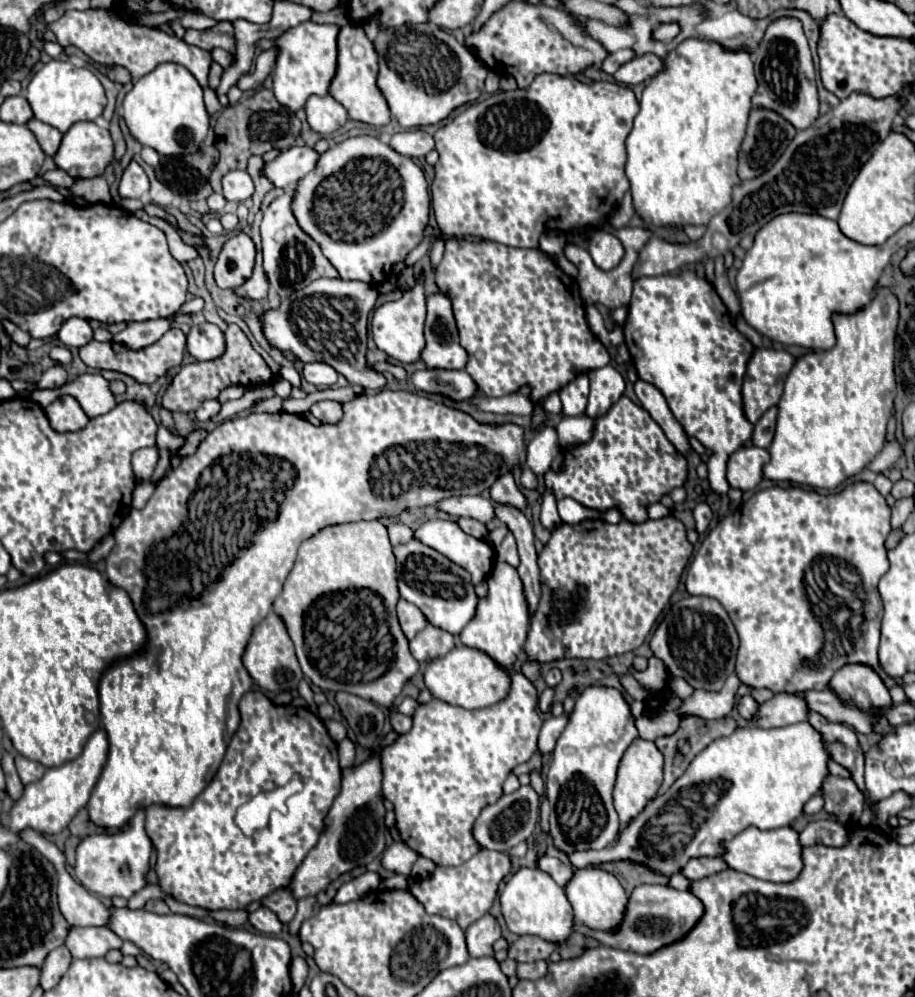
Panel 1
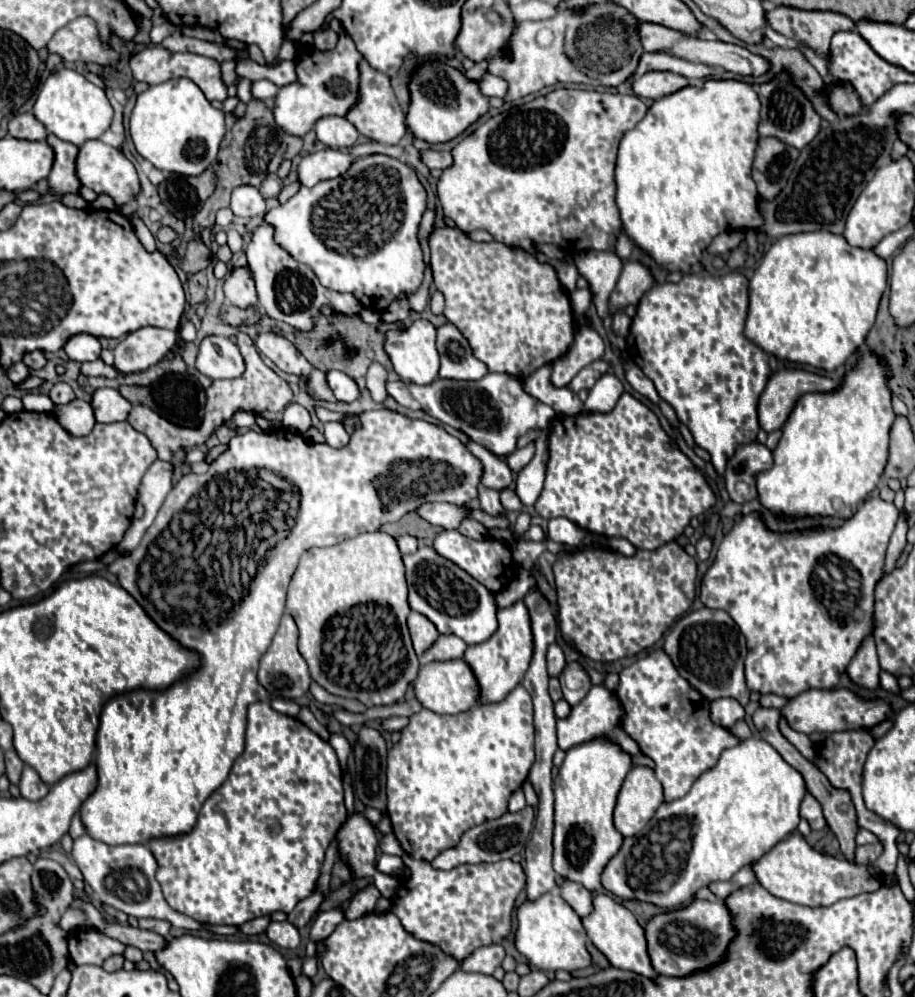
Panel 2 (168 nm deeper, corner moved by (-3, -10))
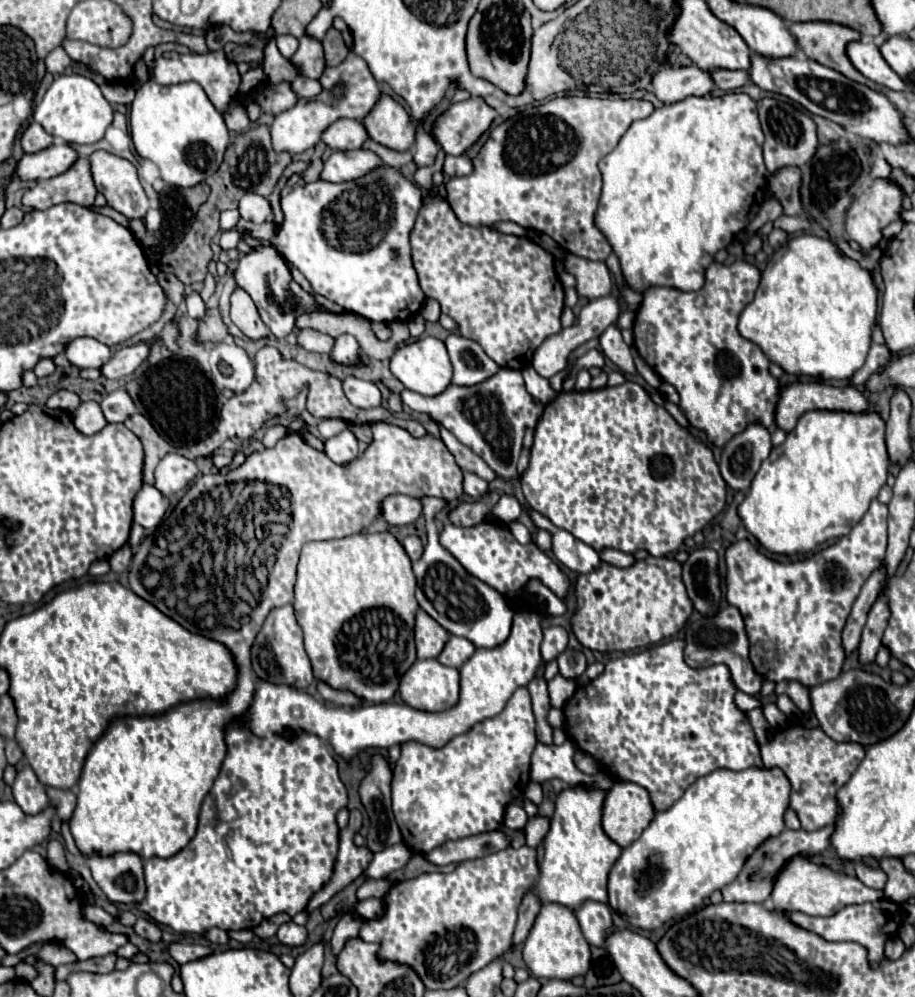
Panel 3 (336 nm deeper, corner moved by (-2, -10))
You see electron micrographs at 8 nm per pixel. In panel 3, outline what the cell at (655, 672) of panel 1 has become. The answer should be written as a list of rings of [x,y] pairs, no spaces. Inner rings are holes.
[[[670,640],[642,652],[610,660],[604,674],[586,686],[578,686],[564,708],[566,732],[572,742],[580,750],[598,758],[612,774],[626,782],[644,786],[650,792],[656,812],[668,810],[684,790],[696,782],[696,778],[706,776],[716,768],[744,770],[750,766],[762,766],[752,726],[746,714],[734,704],[736,688],[730,680],[728,668],[718,664],[694,670],[684,662],[682,650],[684,640]]]

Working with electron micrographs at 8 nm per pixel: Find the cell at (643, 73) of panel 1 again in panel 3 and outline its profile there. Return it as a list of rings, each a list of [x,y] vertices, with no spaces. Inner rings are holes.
[[[698,66],[664,68],[652,76],[652,92],[664,104],[684,100],[686,96],[704,96],[714,88],[710,74]]]

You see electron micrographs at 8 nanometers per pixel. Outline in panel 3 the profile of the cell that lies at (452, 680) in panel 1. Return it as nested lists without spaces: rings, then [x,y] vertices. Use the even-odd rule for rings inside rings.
[[[436,658],[416,660],[400,680],[402,700],[426,712],[442,712],[458,704],[460,674],[456,668],[440,664]]]

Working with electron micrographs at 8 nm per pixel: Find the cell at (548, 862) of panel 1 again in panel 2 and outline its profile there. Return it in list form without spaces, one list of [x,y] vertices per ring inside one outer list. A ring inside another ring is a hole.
[[[567,884],[567,888],[559,888],[559,894],[581,918],[587,918],[593,912],[593,894],[579,888],[579,884]]]

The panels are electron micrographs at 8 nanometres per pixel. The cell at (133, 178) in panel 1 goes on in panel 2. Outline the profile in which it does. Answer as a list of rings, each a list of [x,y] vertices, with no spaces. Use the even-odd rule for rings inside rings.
[[[137,216],[133,218],[133,228],[135,228],[137,238],[141,240],[141,244],[147,248],[147,252],[155,252],[155,236],[147,230],[147,226]]]

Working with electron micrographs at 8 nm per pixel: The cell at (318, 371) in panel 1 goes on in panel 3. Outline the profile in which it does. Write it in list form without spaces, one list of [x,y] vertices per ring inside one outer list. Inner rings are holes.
[[[346,376],[342,380],[342,388],[344,388],[344,394],[346,398],[358,406],[358,408],[374,408],[374,406],[380,406],[380,390],[372,384],[372,382],[364,382],[356,376]]]

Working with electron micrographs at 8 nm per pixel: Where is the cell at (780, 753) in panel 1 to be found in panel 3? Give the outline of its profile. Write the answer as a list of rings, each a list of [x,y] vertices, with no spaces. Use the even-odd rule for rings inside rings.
[[[718,768],[698,778],[684,796],[668,810],[658,812],[652,824],[642,836],[622,850],[622,856],[610,870],[608,876],[608,898],[610,906],[632,926],[654,930],[666,920],[678,920],[694,914],[706,904],[714,890],[732,884],[746,864],[746,856],[766,840],[766,836],[778,836],[784,826],[784,814],[790,808],[790,780],[780,768],[746,768],[734,772]]]

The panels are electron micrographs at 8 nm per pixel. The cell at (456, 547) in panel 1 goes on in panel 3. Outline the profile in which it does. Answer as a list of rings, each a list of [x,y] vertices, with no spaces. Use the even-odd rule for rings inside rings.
[[[482,522],[472,528],[462,528],[454,524],[446,524],[440,532],[440,544],[476,578],[498,590],[500,594],[512,598],[520,598],[524,586],[530,578],[540,578],[558,598],[564,598],[570,584],[566,574],[536,546],[536,544],[520,544],[510,534],[506,526],[498,526],[492,522]]]

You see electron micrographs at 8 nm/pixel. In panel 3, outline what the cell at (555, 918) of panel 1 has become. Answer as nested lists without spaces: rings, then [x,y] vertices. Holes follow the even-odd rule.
[[[542,900],[534,926],[528,938],[524,940],[522,956],[528,970],[536,978],[570,980],[572,976],[584,976],[590,968],[590,944],[584,940],[574,912],[562,904],[548,902],[548,900]]]

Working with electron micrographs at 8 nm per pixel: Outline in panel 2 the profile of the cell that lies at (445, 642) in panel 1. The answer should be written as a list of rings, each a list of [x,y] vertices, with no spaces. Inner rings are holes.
[[[439,636],[437,642],[419,658],[421,664],[429,664],[435,660],[457,660],[463,658],[467,644],[457,636]]]

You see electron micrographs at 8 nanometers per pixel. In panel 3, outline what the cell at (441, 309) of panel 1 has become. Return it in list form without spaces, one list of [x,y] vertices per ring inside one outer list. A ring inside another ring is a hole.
[[[452,332],[444,344],[448,348],[448,356],[454,368],[452,384],[474,386],[500,370],[500,366],[492,358],[488,358],[474,340]]]

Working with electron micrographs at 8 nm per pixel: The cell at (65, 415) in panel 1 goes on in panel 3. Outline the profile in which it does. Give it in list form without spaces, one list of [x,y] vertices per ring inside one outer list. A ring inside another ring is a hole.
[[[82,402],[74,412],[72,412],[72,422],[76,426],[78,432],[90,436],[96,434],[98,430],[102,430],[108,422],[100,410],[100,406],[96,402]]]

